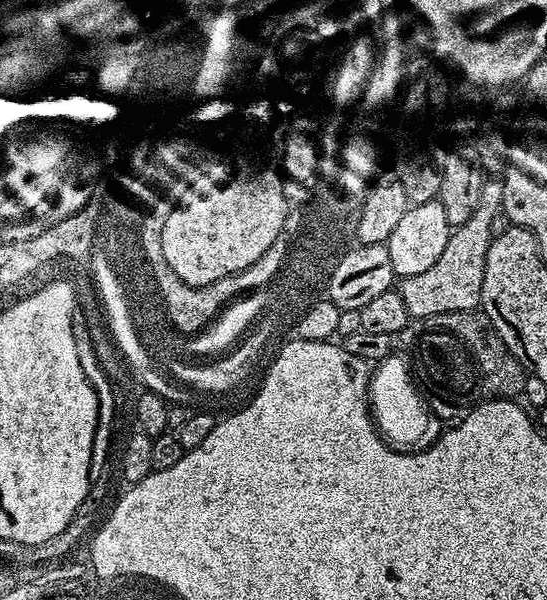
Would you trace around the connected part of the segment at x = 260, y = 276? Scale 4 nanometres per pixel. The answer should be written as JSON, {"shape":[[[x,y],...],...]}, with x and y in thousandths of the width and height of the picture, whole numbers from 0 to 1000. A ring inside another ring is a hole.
{"shape":[[[289,340],[289,353],[274,360],[274,367],[267,367],[267,400],[274,400],[274,407],[267,407],[267,427],[274,427],[274,440],[282,440],[282,453],[289,453],[289,473],[296,473],[296,487],[303,487],[303,503],[309,508],[309,525],[318,540],[318,552],[325,557],[335,557],[335,553],[362,557],[378,543],[391,540],[415,510],[477,480],[479,468],[501,453],[508,435],[516,430],[521,397],[508,397],[501,413],[490,410],[490,417],[483,417],[483,423],[475,423],[475,430],[468,430],[461,443],[439,450],[431,458],[411,460],[373,477],[351,477],[335,470],[322,457],[322,450],[307,443],[307,430],[300,430],[300,410],[289,413],[289,380],[300,380],[296,360],[307,363],[307,357],[314,357],[316,348],[318,345],[311,340]]]}

